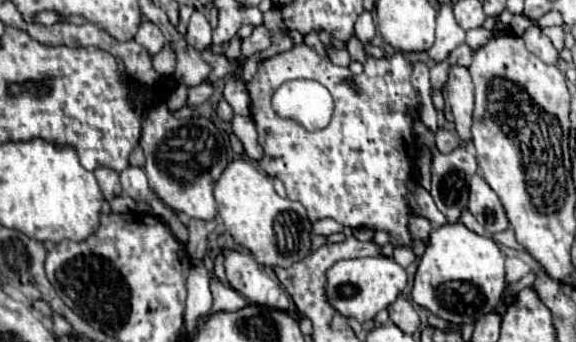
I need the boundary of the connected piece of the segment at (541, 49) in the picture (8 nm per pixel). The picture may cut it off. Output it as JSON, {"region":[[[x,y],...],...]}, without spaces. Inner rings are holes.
{"region":[[[534,24],[534,26],[530,26],[530,28],[526,28],[526,32],[524,32],[524,44],[528,46],[528,50],[532,52],[532,54],[536,54],[542,62],[546,62],[546,64],[558,64],[558,50],[552,46],[552,42],[550,42],[550,38],[546,38],[544,34],[542,34],[542,30]]]}

